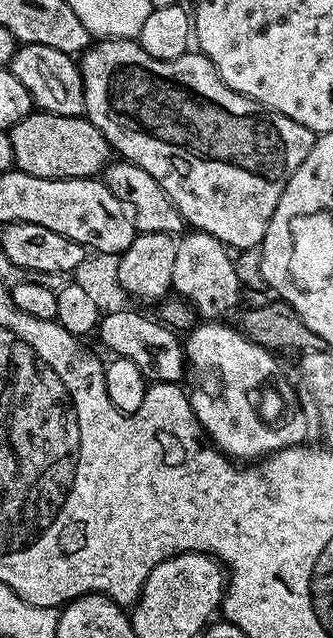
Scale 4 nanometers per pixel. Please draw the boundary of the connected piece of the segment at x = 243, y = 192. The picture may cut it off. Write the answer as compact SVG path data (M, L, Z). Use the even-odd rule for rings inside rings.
M107 37L90 44L89 48L80 54L79 64L85 95L84 116L88 117L89 122L95 127L99 127L101 134L109 141L110 150L117 152L118 149L122 153L118 154L128 164L143 167L143 171L147 171L147 175L151 175L151 179L155 179L155 183L159 183L159 187L163 187L163 191L167 191L171 203L175 203L179 215L183 215L186 226L207 235L215 235L215 239L222 241L230 250L256 250L262 239L265 238L265 232L271 223L271 215L275 215L275 207L279 203L291 175L295 175L299 163L303 163L303 159L307 159L315 140L315 134L307 127L303 127L303 123L295 123L295 119L287 119L287 115L270 109L268 105L259 103L239 91L231 91L231 87L227 87L227 83L223 83L223 79L217 74L215 67L200 51L184 53L179 55L179 59L154 59L153 56L147 55L147 51L143 51L143 47L136 40Z

